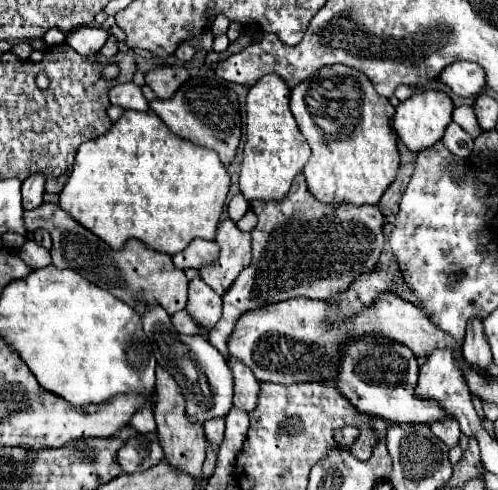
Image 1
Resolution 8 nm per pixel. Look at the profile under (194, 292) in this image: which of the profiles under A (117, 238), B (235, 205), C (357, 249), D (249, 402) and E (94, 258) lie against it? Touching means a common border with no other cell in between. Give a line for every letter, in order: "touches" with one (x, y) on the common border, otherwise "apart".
A: apart
B: apart
C: touches (221, 315)
D: apart
E: touches (186, 294)

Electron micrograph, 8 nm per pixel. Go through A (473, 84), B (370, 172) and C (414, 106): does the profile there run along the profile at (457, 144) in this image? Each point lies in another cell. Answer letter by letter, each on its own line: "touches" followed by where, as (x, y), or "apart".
A: apart
B: apart
C: touches (445, 130)

